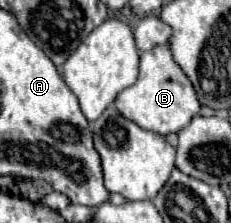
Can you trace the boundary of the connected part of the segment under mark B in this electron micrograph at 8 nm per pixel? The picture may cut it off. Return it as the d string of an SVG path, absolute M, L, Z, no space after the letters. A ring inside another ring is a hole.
M156 45L154 49L144 51L140 55L138 81L132 87L120 91L114 105L120 115L134 121L142 129L154 131L158 135L178 133L184 125L188 125L188 121L192 121L194 115L200 113L196 91L192 89L192 83L188 81L184 71L172 59L168 45Z

